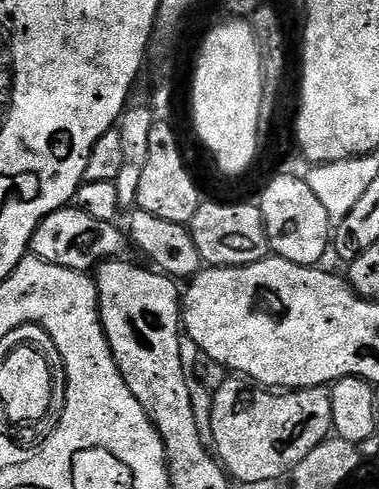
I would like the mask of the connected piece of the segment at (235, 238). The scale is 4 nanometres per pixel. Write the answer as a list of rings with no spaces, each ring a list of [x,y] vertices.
[[[205,200],[187,225],[193,234],[195,248],[199,248],[199,256],[206,267],[246,266],[270,257],[269,237],[265,231],[260,205]]]

